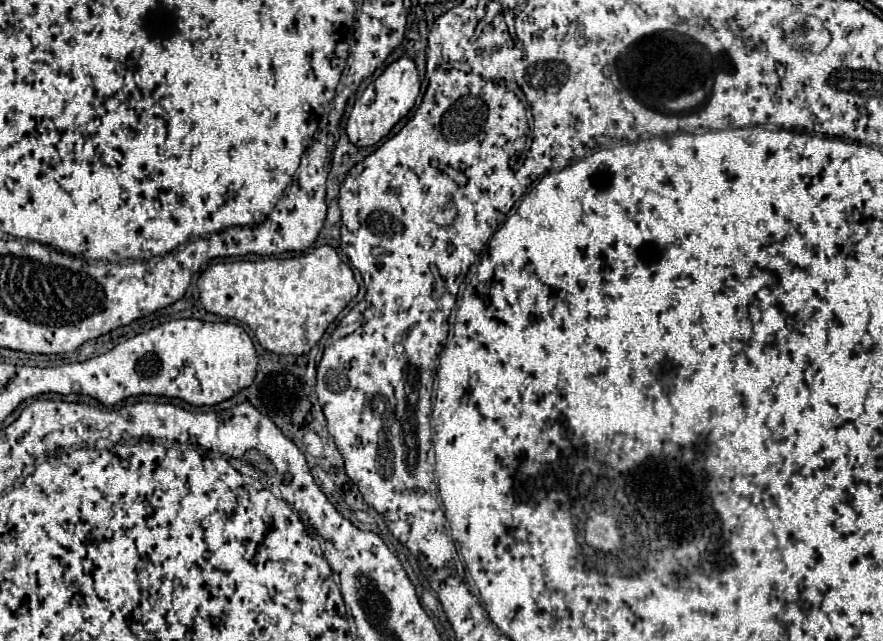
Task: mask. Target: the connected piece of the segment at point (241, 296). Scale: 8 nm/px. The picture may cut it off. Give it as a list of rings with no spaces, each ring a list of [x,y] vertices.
[[[332,246],[292,258],[240,260],[214,264],[198,278],[200,302],[206,312],[236,318],[256,334],[262,348],[274,354],[306,354],[318,344],[328,324],[358,294],[358,282]]]

